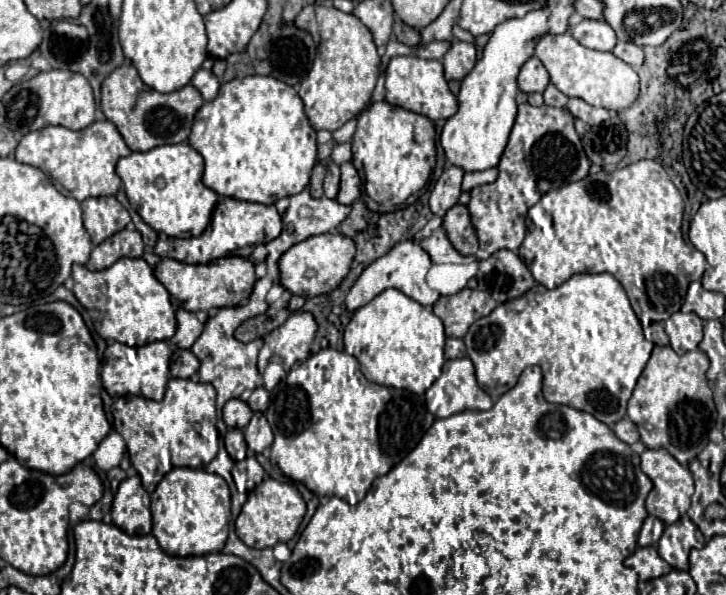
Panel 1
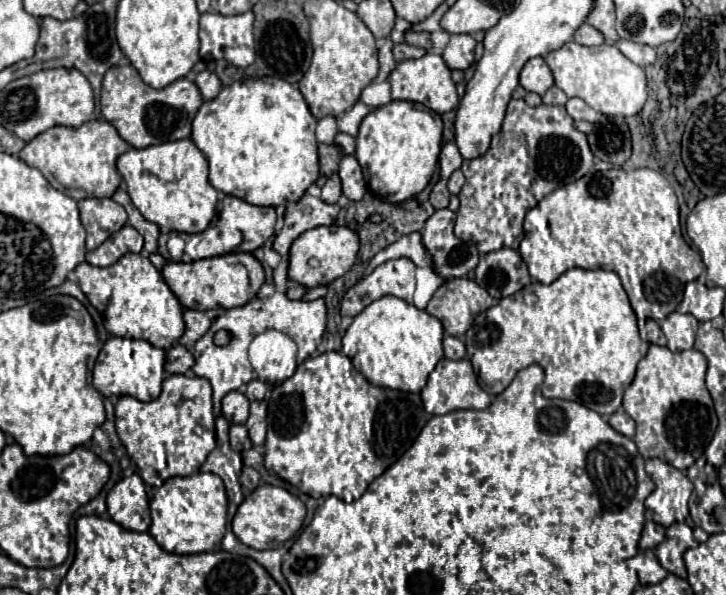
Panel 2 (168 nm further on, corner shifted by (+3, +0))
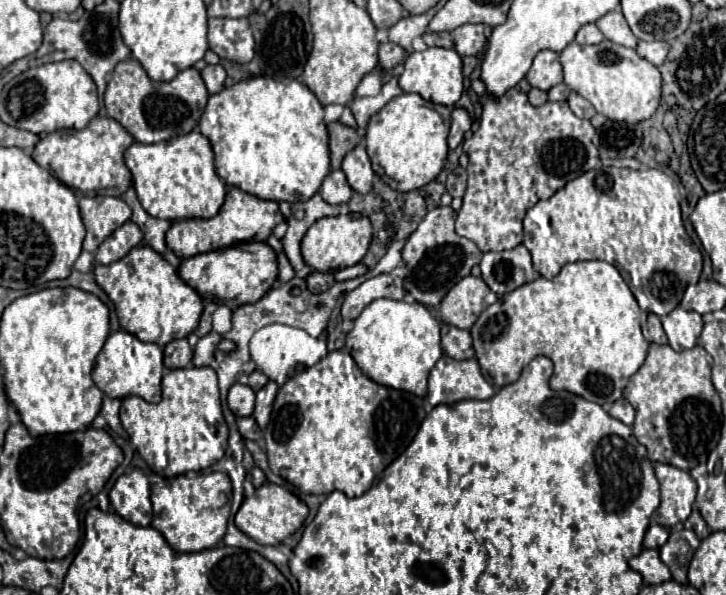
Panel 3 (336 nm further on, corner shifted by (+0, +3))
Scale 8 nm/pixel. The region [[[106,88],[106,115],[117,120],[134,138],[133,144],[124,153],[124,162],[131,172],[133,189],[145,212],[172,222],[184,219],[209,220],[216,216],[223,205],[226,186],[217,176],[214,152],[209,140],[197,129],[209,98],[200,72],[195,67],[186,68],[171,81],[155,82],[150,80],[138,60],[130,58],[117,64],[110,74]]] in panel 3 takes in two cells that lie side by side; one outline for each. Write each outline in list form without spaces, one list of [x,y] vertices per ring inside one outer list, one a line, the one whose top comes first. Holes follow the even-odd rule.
[[[132,58],[122,60],[117,64],[110,74],[106,88],[107,90],[104,93],[106,115],[113,118],[113,120],[117,120],[129,135],[133,136],[134,141],[141,144],[164,142],[174,138],[174,136],[189,134],[197,128],[209,98],[207,87],[205,87],[202,76],[195,67],[186,68],[185,71],[179,72],[171,81],[155,82],[150,80],[138,60]]]
[[[197,128],[164,142],[141,144],[134,141],[124,153],[124,162],[131,172],[132,186],[141,207],[150,216],[172,222],[209,220],[223,205],[225,183],[217,176],[209,140]]]

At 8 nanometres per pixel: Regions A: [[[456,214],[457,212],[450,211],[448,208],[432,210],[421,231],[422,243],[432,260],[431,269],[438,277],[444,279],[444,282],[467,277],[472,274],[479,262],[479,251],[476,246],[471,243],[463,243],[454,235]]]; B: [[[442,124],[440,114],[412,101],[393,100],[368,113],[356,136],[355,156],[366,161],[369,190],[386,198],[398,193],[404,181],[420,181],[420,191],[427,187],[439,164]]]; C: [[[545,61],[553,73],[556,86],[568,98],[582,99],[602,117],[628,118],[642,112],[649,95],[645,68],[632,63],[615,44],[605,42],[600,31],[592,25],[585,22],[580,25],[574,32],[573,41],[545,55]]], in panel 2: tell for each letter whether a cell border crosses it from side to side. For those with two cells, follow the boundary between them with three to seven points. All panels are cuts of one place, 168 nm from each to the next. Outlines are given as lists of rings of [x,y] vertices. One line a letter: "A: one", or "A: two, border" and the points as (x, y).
A: one
B: one
C: two, border (573, 41), (584, 45), (597, 45), (604, 42)

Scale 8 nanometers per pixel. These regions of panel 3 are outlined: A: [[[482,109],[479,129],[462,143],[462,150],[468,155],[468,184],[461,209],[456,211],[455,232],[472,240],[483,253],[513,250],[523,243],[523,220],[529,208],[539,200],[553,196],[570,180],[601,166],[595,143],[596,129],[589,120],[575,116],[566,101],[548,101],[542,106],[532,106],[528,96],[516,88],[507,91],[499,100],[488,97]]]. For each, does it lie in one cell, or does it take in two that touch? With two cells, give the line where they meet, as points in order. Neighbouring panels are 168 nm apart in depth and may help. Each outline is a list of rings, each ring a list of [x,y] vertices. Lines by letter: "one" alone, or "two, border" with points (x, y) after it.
A: one

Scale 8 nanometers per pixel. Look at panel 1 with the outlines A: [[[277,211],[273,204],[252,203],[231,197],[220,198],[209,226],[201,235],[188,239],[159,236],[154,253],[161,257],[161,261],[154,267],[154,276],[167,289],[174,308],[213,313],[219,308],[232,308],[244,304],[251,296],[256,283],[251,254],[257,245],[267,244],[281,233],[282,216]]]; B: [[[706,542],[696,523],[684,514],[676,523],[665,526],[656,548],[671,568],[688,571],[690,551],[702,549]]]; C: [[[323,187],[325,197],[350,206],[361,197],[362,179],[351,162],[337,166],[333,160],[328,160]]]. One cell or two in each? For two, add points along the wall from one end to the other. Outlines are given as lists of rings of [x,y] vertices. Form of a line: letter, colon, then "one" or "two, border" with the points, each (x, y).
A: two, border (161, 258), (169, 257), (189, 263), (210, 262), (217, 258), (231, 255), (249, 258)
B: one
C: two, border (340, 166), (339, 186), (335, 198)

